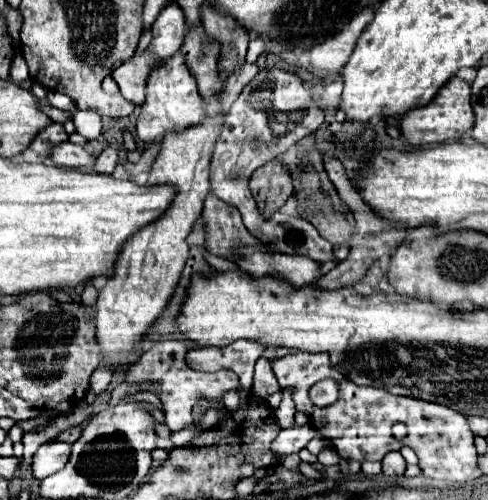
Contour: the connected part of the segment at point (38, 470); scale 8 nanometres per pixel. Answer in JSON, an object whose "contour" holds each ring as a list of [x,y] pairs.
{"contour":[[[51,440],[51,442],[43,444],[33,456],[33,464],[31,464],[33,478],[43,480],[43,478],[59,472],[65,466],[65,462],[69,460],[69,450],[71,450],[71,446],[63,444],[59,440]]]}

